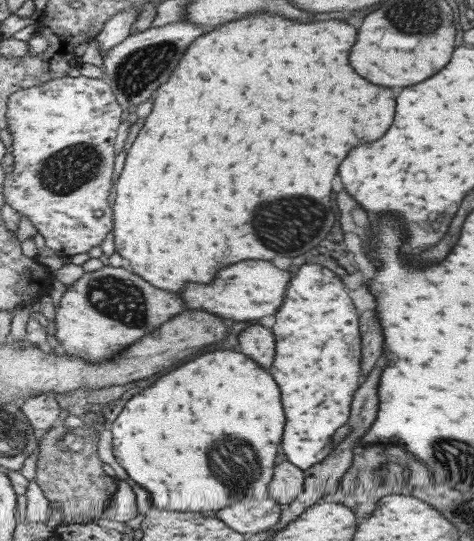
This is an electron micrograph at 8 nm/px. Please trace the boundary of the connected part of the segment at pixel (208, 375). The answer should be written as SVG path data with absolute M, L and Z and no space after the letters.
M216 351L210 355L204 355L192 363L186 363L184 367L164 375L156 385L144 389L140 395L132 397L126 405L126 409L120 413L120 417L114 421L112 425L112 447L117 463L120 463L130 479L138 486L144 488L149 494L151 510L148 519L156 517L156 513L164 511L172 512L202 512L214 511L215 513L224 510L226 507L235 505L238 501L247 497L267 499L270 497L271 481L275 479L276 461L278 461L278 451L284 437L284 427L286 427L286 415L284 415L284 407L282 407L282 393L278 383L274 381L274 377L260 367L258 363L254 363L250 357L246 357L244 353L236 353L236 351Z

